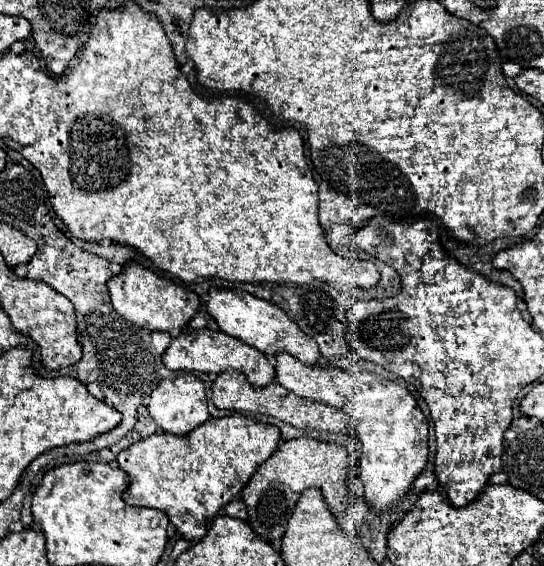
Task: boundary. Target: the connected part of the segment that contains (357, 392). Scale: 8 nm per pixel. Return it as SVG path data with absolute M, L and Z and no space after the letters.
M286 352L276 356L276 382L300 398L328 404L348 414L362 445L358 476L366 506L376 514L396 510L428 464L428 422L410 390L366 370L306 366Z

